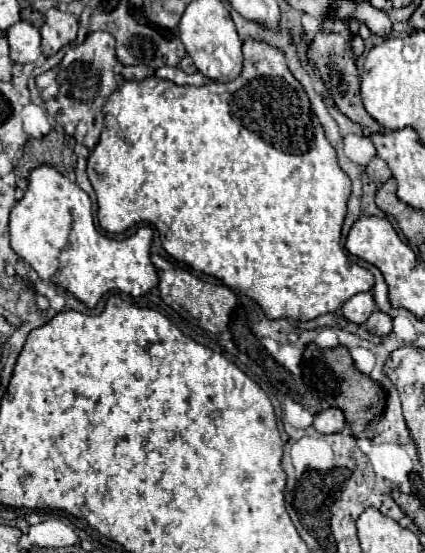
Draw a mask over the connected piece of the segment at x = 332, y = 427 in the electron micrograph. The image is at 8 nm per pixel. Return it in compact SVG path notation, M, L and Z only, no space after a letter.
M335 407L323 409L321 413L315 415L313 427L315 427L319 433L323 433L323 435L339 433L339 431L345 427L345 415L343 415L341 409L335 409Z

